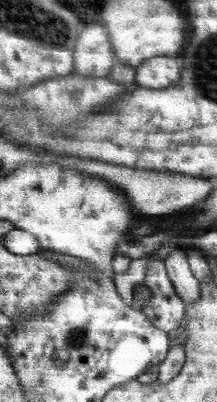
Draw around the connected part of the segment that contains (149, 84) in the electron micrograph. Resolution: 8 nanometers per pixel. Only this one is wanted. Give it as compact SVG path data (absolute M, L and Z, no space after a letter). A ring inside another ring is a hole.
M158 56L147 60L138 69L137 84L145 88L166 89L180 84L183 66L179 58Z

